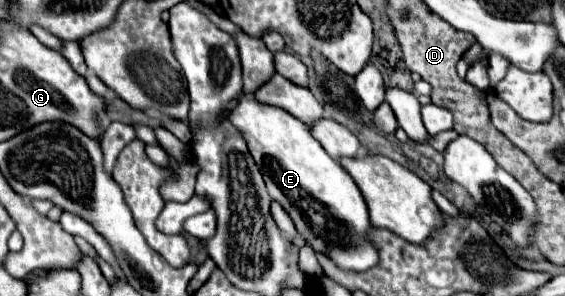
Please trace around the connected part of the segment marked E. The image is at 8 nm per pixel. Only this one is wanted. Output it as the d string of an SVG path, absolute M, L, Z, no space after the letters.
M241 93L237 107L227 117L243 135L249 153L263 173L269 195L291 215L299 235L307 239L313 251L325 253L347 271L375 267L379 257L375 247L365 241L371 223L363 195L351 175L311 137L307 125L283 109L261 105L253 93Z

